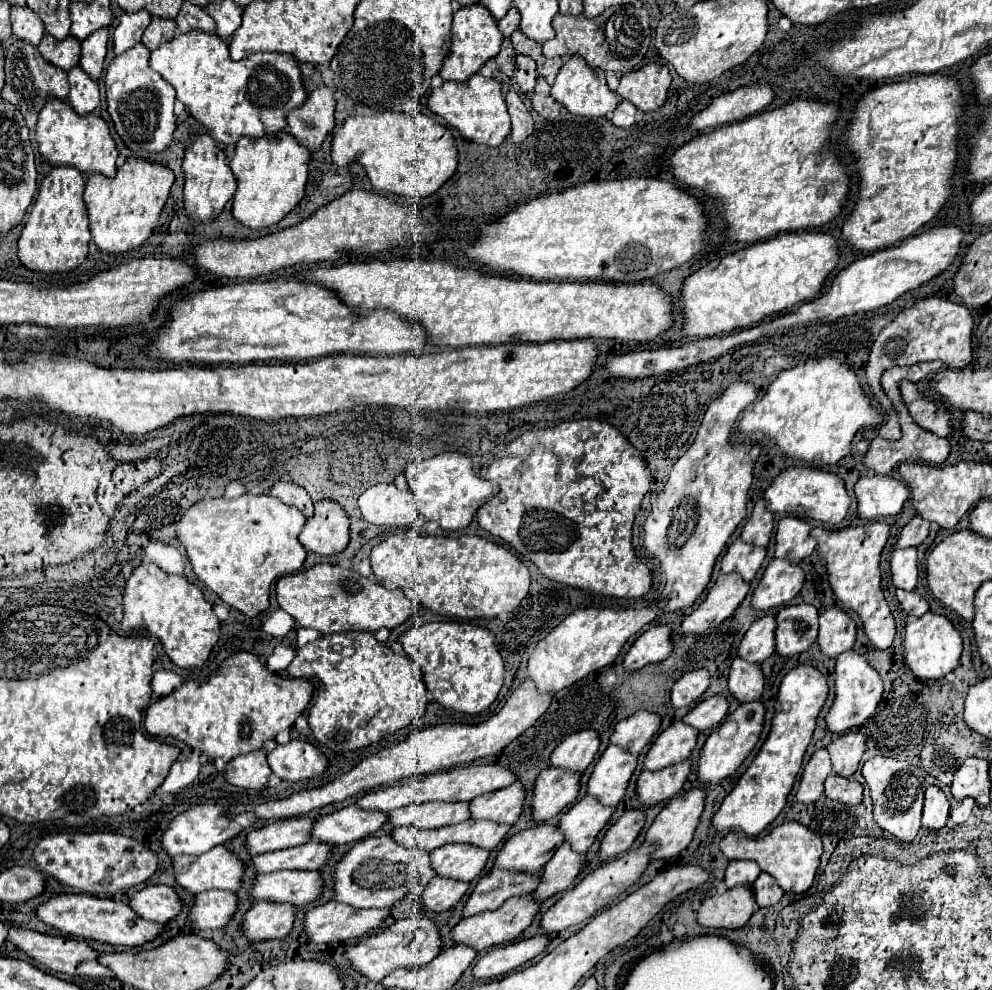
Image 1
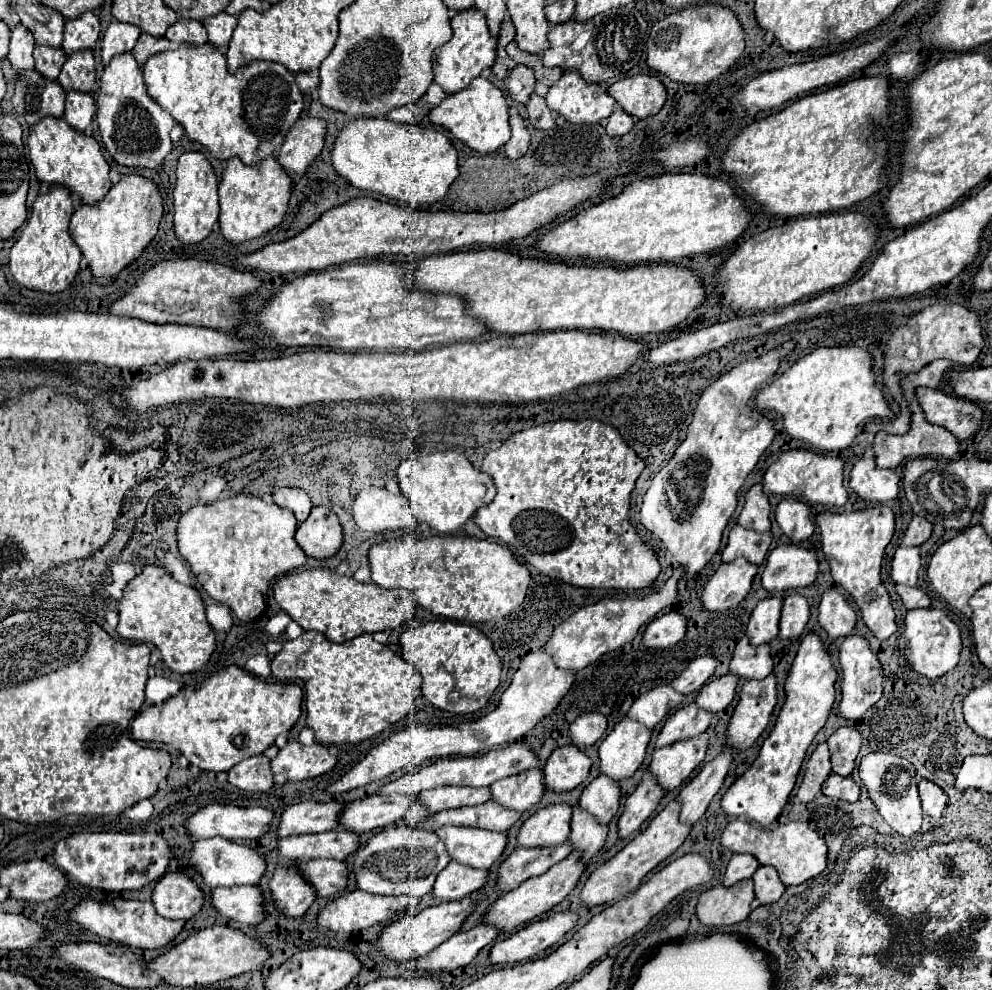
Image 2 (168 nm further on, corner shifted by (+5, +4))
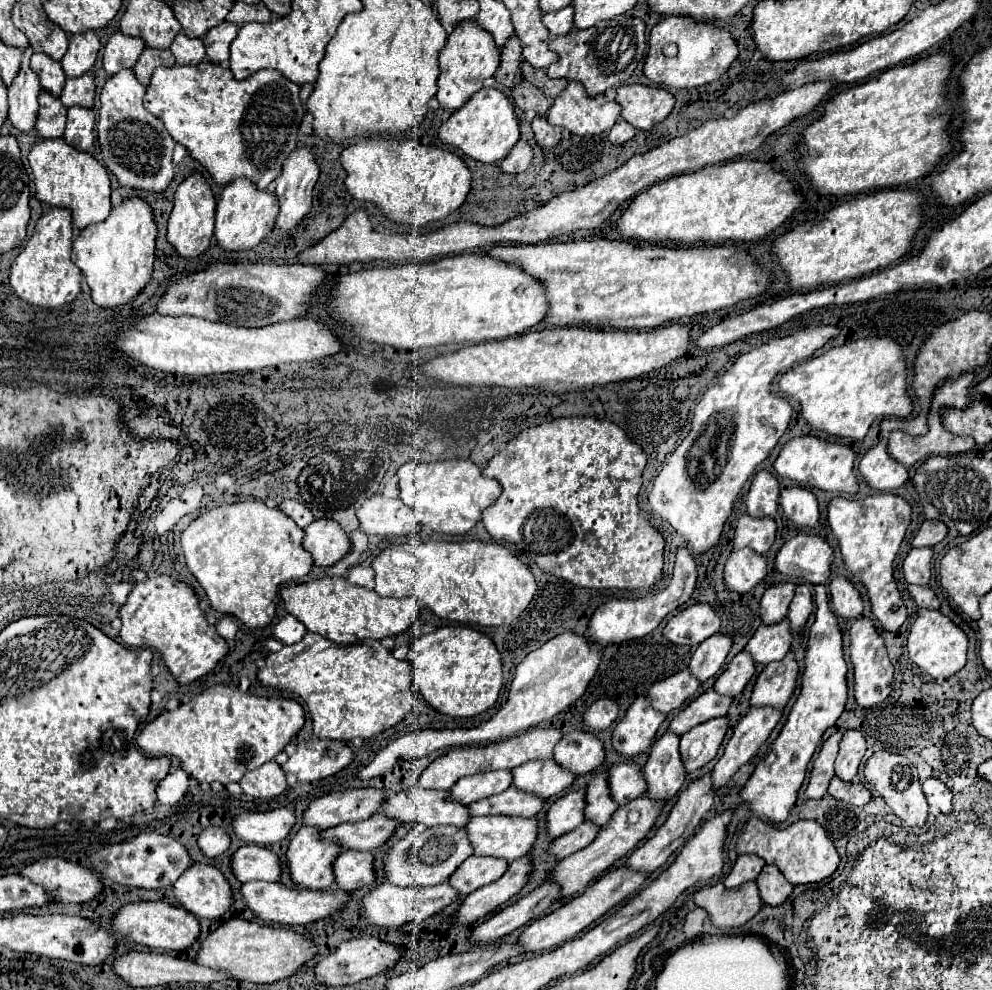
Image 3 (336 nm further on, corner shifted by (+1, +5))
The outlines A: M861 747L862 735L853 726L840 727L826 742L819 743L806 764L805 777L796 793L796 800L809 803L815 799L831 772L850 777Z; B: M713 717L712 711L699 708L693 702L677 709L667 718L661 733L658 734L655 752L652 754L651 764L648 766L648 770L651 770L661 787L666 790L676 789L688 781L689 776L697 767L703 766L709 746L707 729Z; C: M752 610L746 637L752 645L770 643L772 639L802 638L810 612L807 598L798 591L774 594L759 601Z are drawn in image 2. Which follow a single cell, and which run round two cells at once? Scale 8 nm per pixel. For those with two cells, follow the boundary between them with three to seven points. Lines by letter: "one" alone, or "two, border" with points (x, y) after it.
A: two, border (826, 741), (829, 756), (832, 771)
B: two, border (706, 732), (703, 731), (687, 738), (681, 738), (656, 748)
C: two, border (784, 595), (779, 615), (778, 637)

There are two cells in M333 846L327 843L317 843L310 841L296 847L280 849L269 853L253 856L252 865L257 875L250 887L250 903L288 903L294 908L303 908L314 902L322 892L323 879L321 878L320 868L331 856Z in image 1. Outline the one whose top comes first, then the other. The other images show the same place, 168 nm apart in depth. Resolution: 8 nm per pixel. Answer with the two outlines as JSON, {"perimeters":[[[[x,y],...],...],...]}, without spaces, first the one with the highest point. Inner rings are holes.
{"perimeters":[[[[310,841],[296,847],[280,849],[253,856],[252,865],[257,875],[284,870],[320,870],[331,856],[333,846]]],[[[284,870],[256,876],[250,887],[250,903],[288,903],[303,908],[314,902],[322,892],[319,870]]]]}

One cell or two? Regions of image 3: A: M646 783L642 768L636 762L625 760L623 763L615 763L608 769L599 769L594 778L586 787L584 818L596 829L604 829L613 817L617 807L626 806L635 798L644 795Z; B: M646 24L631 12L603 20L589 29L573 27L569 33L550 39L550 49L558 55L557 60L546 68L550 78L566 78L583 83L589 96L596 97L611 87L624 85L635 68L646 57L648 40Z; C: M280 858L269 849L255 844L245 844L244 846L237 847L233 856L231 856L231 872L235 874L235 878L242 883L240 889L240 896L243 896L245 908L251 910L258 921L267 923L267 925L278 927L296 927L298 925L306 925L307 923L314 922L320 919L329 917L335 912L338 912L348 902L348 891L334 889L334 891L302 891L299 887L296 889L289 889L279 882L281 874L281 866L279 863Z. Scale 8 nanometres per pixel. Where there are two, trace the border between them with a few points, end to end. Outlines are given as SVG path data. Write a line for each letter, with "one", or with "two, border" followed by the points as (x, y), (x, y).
A: two, border (608, 769), (606, 780), (609, 797), (618, 806)
B: one
C: two, border (278, 881), (249, 880), (242, 883)

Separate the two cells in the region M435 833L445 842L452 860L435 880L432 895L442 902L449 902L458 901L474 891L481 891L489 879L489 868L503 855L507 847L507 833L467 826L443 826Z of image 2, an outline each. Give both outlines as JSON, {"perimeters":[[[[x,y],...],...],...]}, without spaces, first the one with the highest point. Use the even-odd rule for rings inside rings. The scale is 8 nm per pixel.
{"perimeters":[[[[443,826],[435,833],[454,861],[468,867],[489,869],[507,847],[507,833],[480,827]]],[[[451,860],[435,880],[432,895],[442,902],[458,901],[467,894],[482,890],[489,879],[489,869],[477,869]]]]}

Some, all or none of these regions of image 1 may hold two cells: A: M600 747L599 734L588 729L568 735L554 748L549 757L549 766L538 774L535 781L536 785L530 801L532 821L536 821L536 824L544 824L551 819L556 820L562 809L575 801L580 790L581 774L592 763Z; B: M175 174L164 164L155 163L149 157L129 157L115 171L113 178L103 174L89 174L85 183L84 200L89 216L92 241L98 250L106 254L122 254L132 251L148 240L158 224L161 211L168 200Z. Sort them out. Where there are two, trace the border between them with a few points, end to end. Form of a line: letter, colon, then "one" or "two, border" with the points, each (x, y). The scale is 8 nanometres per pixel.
A: two, border (549, 766), (563, 768), (580, 774)
B: one

